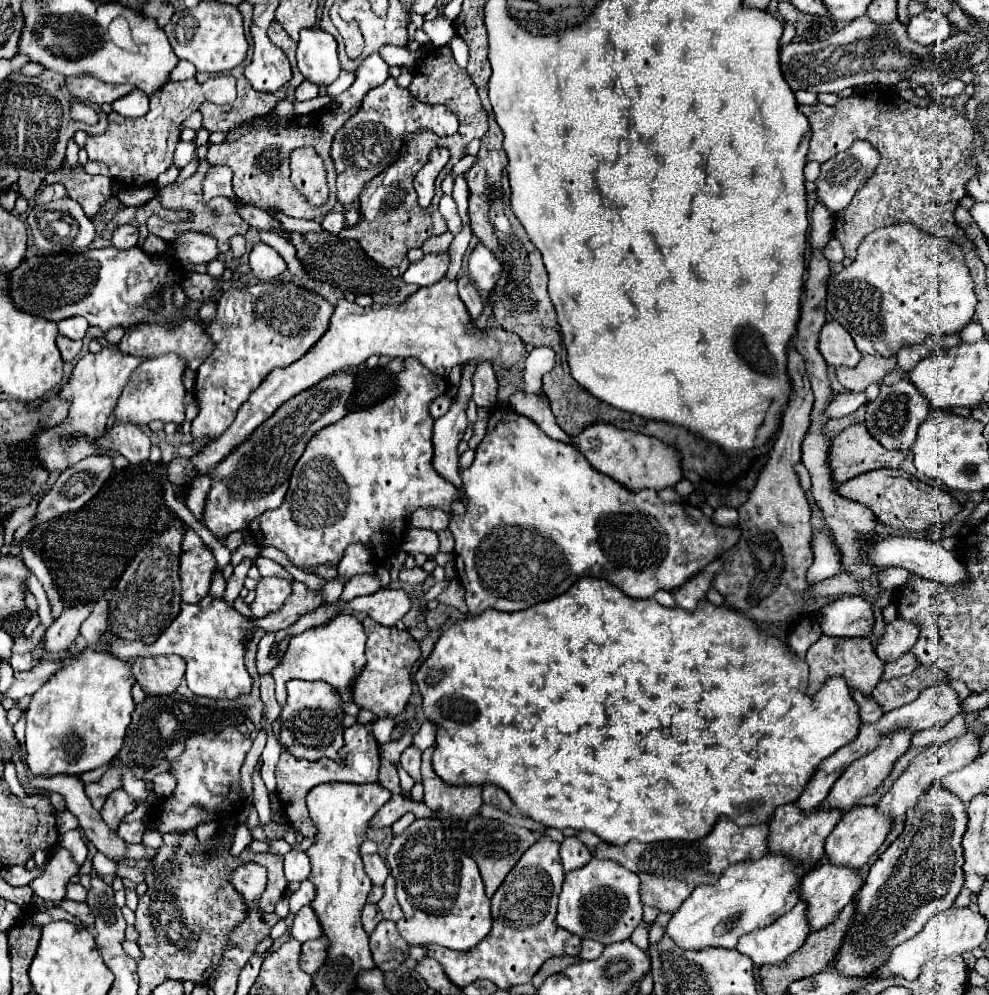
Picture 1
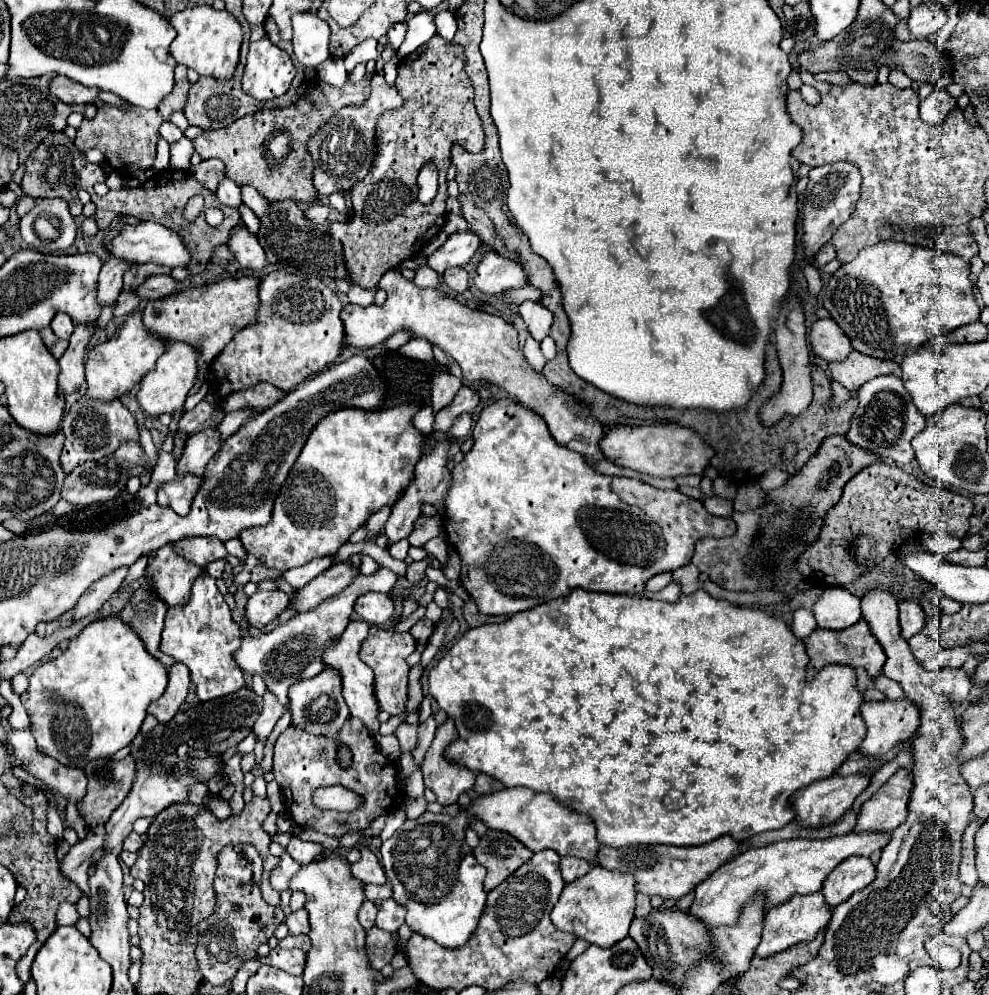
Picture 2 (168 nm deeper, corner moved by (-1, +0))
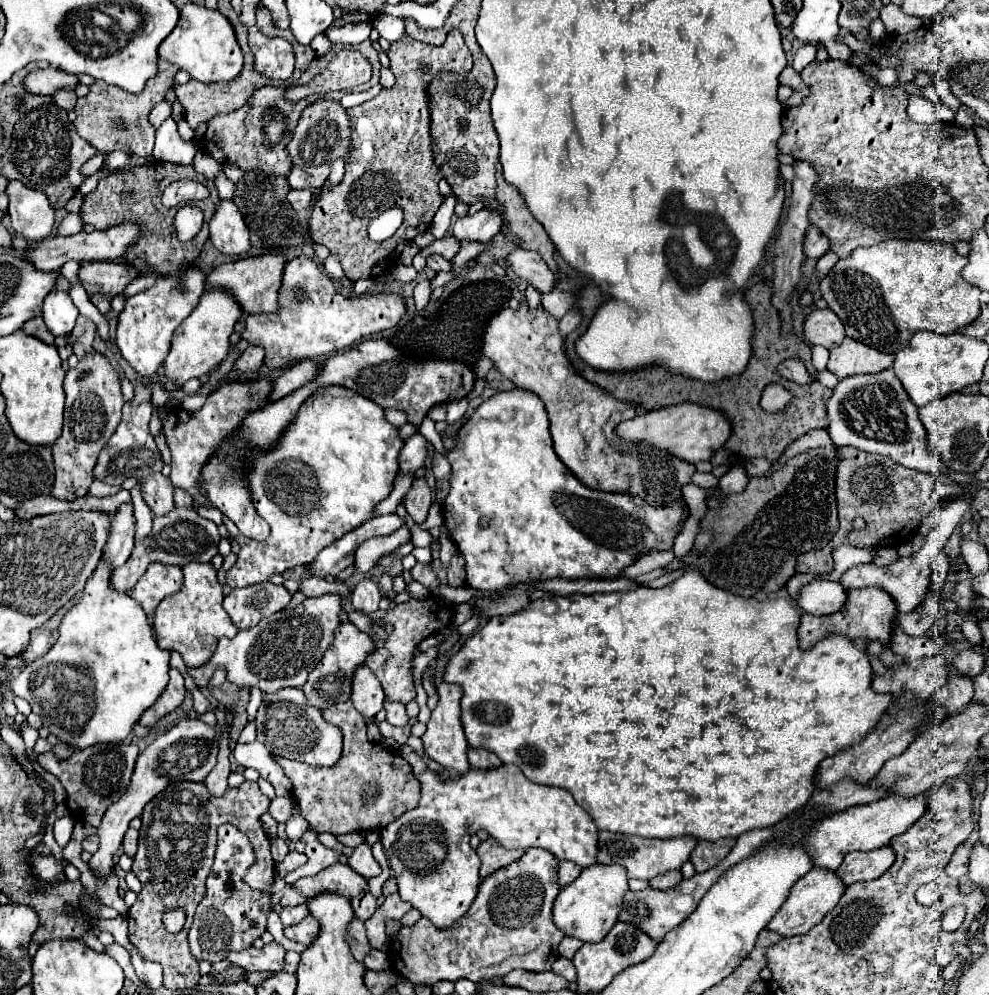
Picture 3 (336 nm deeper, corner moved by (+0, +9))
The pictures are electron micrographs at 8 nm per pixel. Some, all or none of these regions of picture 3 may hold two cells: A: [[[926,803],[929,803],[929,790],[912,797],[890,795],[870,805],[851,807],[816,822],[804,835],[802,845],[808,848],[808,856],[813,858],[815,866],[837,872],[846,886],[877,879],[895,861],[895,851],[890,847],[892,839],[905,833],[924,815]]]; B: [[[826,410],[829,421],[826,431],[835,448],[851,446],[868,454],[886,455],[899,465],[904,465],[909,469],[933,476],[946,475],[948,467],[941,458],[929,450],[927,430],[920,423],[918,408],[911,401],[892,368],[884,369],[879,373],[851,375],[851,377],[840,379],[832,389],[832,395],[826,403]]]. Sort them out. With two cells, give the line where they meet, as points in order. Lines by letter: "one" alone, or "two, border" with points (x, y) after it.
A: two, border (889, 845), (883, 845), (867, 851), (852, 850), (842, 859), (836, 871)
B: one

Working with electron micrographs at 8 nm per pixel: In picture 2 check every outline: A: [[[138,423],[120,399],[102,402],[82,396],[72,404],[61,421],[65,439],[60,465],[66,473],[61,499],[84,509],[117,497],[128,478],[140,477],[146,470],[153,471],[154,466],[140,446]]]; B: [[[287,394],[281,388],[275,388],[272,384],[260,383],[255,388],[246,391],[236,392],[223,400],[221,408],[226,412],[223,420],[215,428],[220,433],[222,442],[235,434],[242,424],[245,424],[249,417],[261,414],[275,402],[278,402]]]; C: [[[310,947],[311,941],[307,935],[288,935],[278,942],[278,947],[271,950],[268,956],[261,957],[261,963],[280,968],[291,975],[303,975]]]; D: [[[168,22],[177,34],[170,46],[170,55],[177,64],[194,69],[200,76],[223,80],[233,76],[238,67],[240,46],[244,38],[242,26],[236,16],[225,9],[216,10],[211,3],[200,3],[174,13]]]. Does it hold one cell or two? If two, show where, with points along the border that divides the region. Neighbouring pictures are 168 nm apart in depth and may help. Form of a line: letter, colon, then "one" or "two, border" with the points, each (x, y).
A: two, border (139, 445), (125, 441), (111, 454), (86, 460), (66, 474)
B: two, border (226, 414), (244, 408), (251, 416)
C: two, border (278, 947), (302, 948), (306, 950)
D: one

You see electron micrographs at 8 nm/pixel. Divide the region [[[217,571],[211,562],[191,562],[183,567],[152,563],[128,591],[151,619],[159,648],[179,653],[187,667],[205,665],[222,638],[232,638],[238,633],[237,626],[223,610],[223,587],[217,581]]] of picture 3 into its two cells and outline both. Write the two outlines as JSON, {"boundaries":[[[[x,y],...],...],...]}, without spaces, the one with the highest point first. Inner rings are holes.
{"boundaries":[[[[191,562],[182,567],[183,585],[174,595],[168,595],[155,607],[151,622],[159,648],[181,655],[187,667],[196,668],[208,663],[218,642],[238,633],[229,615],[223,610],[223,587],[217,581],[217,569],[211,562]]],[[[152,563],[147,571],[128,591],[131,598],[139,603],[148,618],[152,618],[155,607],[161,600],[174,595],[183,585],[182,567]]]]}

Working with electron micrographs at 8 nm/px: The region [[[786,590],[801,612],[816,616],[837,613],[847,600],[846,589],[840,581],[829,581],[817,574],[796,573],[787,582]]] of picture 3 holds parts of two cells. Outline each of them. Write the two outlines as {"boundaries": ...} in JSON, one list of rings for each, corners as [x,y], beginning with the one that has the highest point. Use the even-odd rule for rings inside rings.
{"boundaries":[[[[796,573],[796,575],[793,575],[791,579],[786,584],[786,590],[788,595],[790,596],[791,601],[796,600],[796,596],[798,596],[798,592],[803,587],[803,585],[810,583],[811,580],[820,578],[820,575],[817,574],[801,574]]],[[[820,577],[803,585],[794,603],[801,612],[827,616],[841,610],[846,600],[847,592],[840,581],[829,581],[829,578]]]]}

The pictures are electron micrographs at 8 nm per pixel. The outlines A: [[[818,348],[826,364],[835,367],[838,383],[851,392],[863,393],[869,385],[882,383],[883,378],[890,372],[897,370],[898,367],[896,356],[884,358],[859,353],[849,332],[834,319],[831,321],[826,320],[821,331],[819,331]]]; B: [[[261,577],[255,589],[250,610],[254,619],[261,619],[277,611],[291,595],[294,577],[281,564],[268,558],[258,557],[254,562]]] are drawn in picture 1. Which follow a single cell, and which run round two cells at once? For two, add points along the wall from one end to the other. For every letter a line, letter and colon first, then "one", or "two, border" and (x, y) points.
A: two, border (862, 355), (857, 363), (852, 366), (835, 367)
B: two, border (262, 577), (276, 576), (287, 579), (291, 583)

